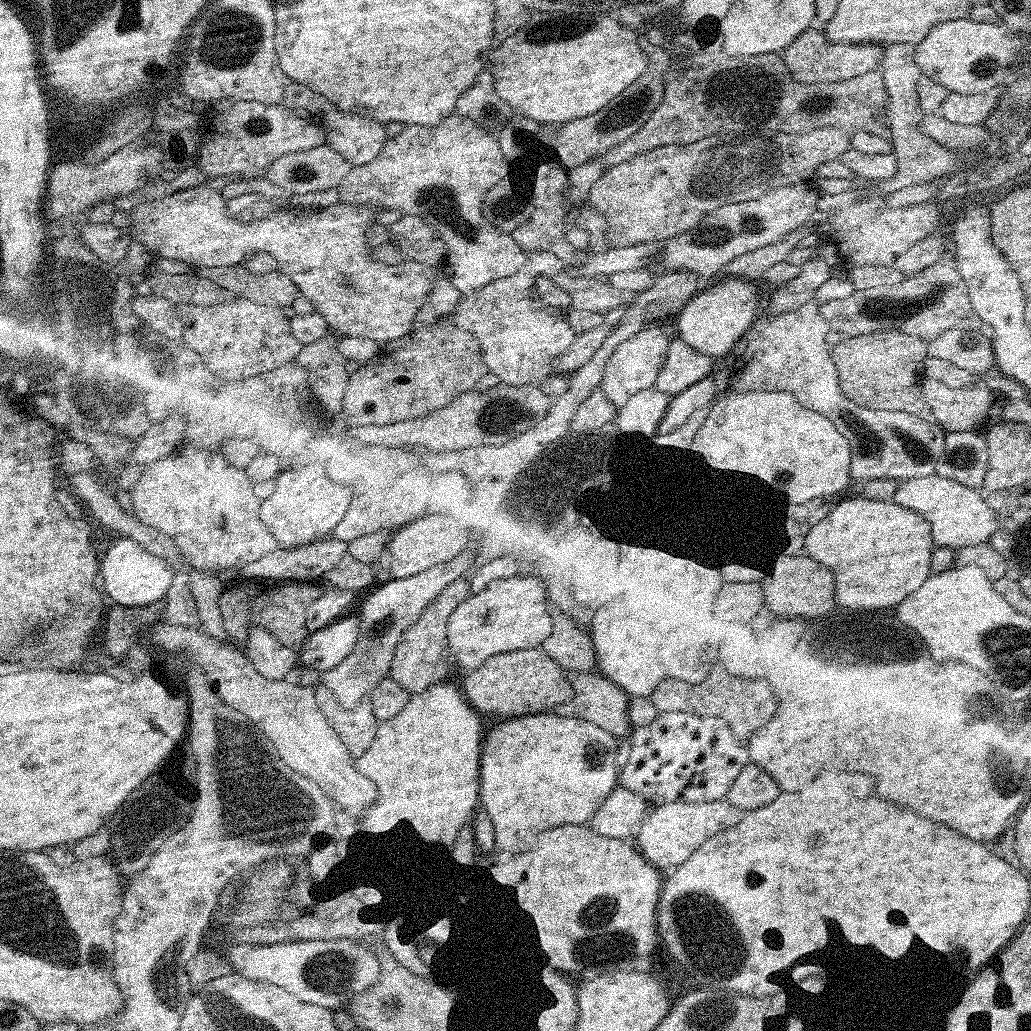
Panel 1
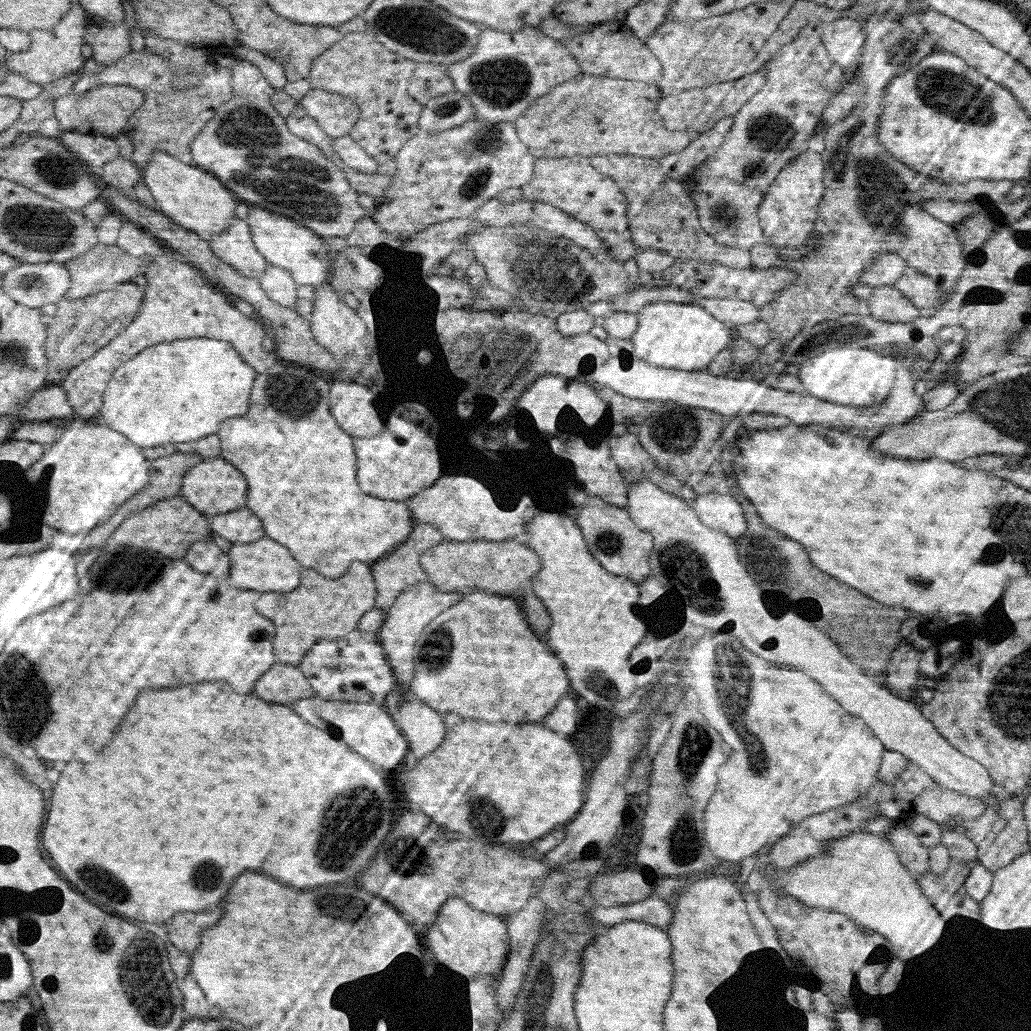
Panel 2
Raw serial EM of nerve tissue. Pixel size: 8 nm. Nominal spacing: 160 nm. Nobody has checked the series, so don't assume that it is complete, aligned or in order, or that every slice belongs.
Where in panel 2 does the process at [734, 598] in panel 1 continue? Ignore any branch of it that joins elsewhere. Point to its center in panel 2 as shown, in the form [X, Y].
[241, 527]

